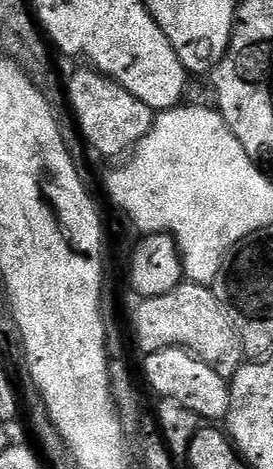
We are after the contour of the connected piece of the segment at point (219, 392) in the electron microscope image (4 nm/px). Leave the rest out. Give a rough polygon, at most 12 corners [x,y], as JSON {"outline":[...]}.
{"outline":[[184,347],[149,352],[150,387],[202,421],[225,420],[230,384]]}

